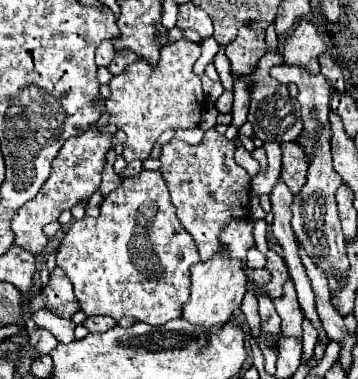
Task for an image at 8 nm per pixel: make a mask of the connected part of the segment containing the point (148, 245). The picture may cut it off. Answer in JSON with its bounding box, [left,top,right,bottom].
[57,170,199,326]

